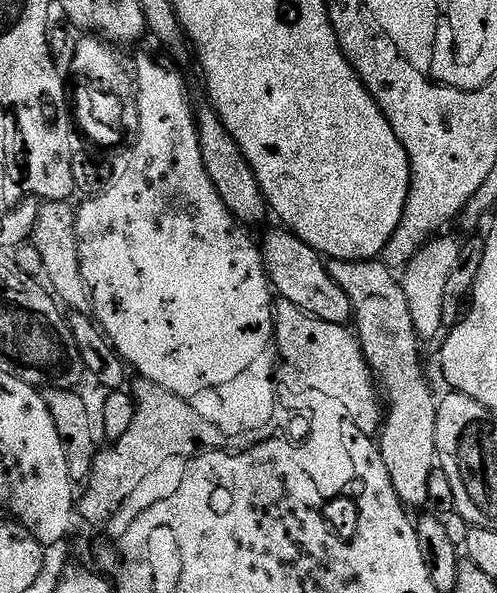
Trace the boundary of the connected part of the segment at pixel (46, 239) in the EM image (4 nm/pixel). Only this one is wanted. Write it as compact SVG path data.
M71 201L44 202L36 211L36 227L32 230L30 242L36 246L38 256L42 256L43 277L48 278L47 285L51 293L69 311L88 312L92 310L92 293L82 280L82 268L76 247L76 210L72 205Z

